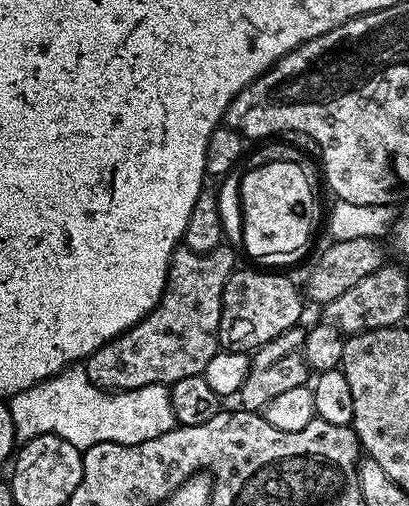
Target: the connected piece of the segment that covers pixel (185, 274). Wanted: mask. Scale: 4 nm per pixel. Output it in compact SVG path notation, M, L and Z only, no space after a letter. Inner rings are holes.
M184 245L178 246L169 262L165 292L162 293L157 307L151 309L151 313L140 319L134 327L107 341L107 345L103 345L84 360L83 366L89 380L102 391L134 391L143 385L172 385L175 381L183 381L183 377L195 377L204 373L208 362L219 350L217 334L223 289L237 266L237 255L228 245L216 247L214 251L207 253L195 253Z

